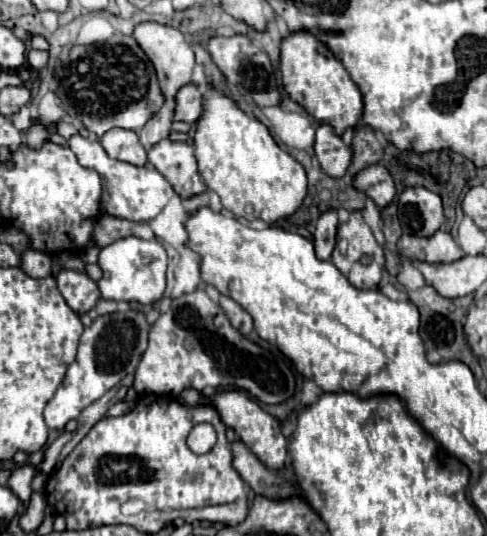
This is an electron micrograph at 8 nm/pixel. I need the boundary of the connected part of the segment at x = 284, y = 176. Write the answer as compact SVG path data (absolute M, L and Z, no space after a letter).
M207 86L203 96L203 114L195 132L195 158L205 186L213 190L225 210L237 218L261 218L273 224L297 212L307 194L307 176L303 166L289 156L257 118L241 112L235 102L215 88Z

